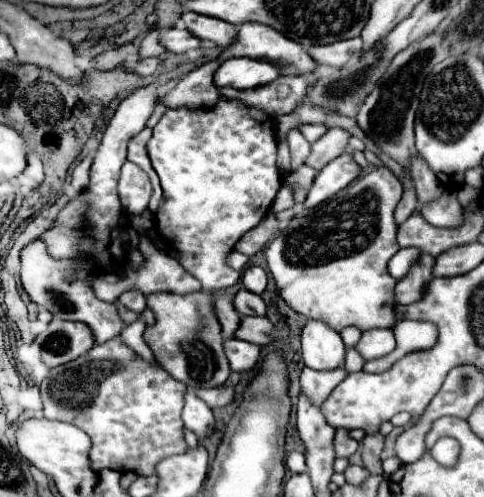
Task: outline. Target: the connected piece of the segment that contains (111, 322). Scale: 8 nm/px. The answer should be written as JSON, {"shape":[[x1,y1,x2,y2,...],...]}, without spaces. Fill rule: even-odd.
{"shape":[[35,238,21,250,21,282,31,300,39,306,45,306,53,318,87,324,97,344,119,336,123,322,117,314,117,308,115,304,101,302,93,294,93,288,89,284,89,262,85,262,85,258,81,258,81,262,57,260,49,254,45,242,41,242,41,238]]}

